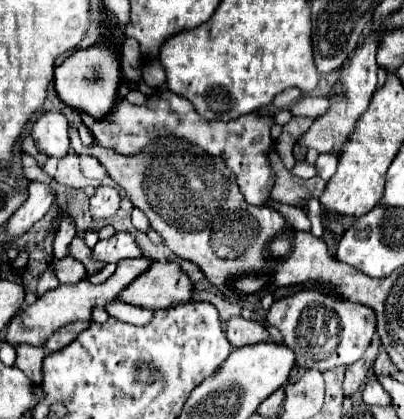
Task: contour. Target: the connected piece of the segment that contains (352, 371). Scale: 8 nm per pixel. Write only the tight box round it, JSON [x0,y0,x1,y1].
[343,335,381,397]

